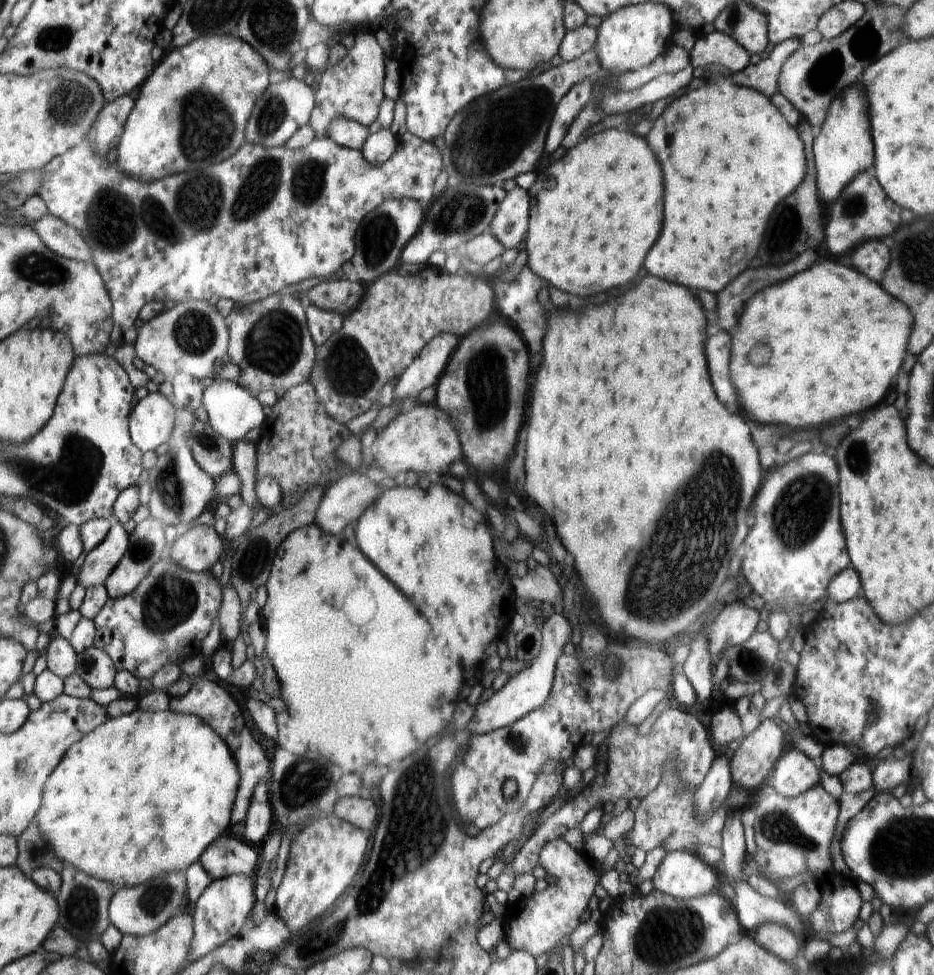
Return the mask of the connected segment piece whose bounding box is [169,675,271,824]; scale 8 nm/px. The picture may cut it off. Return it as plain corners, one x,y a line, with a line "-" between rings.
197,675
191,678
191,687
188,692
180,697
169,698
169,710
173,713
184,713
200,717
220,734
221,739
233,748
232,756
236,764
242,764
242,792
237,792
238,808
234,808
234,824
245,820
251,800
256,792
257,784
266,778
271,764
260,748
260,744
252,738
250,730
246,728
246,722
242,718
239,703
234,701
233,694
226,692
220,683
210,682
206,678

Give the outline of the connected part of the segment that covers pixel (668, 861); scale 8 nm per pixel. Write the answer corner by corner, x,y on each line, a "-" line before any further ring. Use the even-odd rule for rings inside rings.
668,851
651,880
656,891
681,899
720,888
717,867
707,865
694,851

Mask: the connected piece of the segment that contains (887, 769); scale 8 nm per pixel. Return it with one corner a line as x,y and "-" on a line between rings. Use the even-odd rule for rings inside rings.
905,756
902,760
880,759
873,774
874,788
880,793
892,792
899,784
910,780
912,757

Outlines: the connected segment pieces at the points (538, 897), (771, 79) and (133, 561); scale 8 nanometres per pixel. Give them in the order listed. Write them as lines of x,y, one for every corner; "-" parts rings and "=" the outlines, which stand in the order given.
554,839
546,843
540,852
540,866
546,870
550,876
556,876
558,882
549,884
545,891
534,893
523,904
514,906
504,915
506,925
506,940
509,942
512,950
531,952
535,957
540,958
542,955
551,955
560,951
562,947
562,938
570,936
580,924
580,916
587,909
590,898
594,895
594,888
600,882
596,866
589,862
585,854
580,854
564,839
=
792,37
777,44
768,58
756,65
729,75
740,86
748,86
770,98
777,90
778,75
784,61
801,45
800,37
=
150,517
138,523
129,534
129,547
106,579
105,589
110,598
129,595
140,586
154,564
164,558
166,538
162,526

